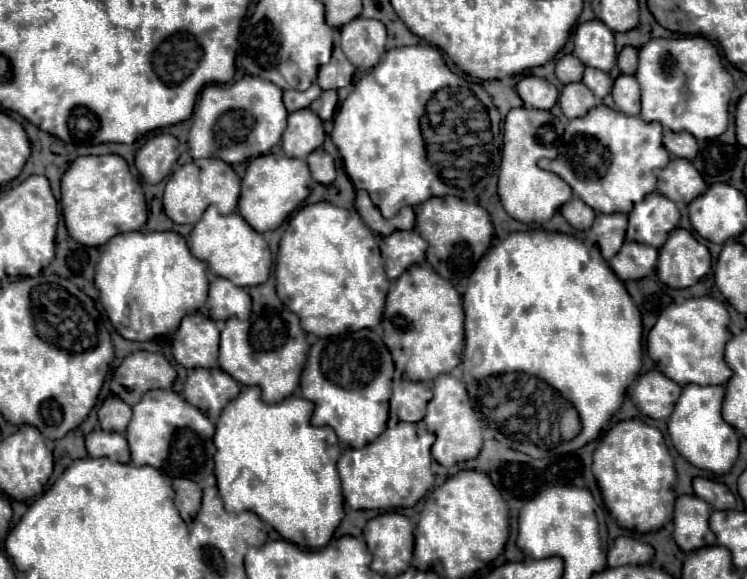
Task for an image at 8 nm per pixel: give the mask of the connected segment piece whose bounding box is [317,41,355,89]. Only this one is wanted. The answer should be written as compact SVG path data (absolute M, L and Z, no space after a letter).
M335 41L331 61L319 67L317 85L321 85L321 89L347 87L351 83L351 79L353 79L353 73L355 73L355 67L349 63L349 59L345 57L345 53L341 53L339 43Z

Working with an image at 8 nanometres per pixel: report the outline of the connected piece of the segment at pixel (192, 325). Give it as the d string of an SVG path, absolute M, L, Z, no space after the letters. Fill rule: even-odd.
M197 313L189 315L181 321L175 339L173 339L173 357L179 365L183 365L185 369L193 369L193 367L213 367L217 363L217 355L219 355L219 329L215 325L213 319L203 319Z

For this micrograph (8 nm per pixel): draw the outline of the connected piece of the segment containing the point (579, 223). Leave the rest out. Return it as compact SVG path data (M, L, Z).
M573 197L569 203L565 203L561 207L561 215L569 221L571 227L585 231L593 225L593 219L597 213L593 209L589 209L589 205L585 205L579 197Z

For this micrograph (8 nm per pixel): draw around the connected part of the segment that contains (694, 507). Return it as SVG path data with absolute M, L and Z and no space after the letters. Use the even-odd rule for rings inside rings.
M679 495L674 506L673 539L683 551L695 551L715 545L715 535L709 529L711 507L695 495Z

